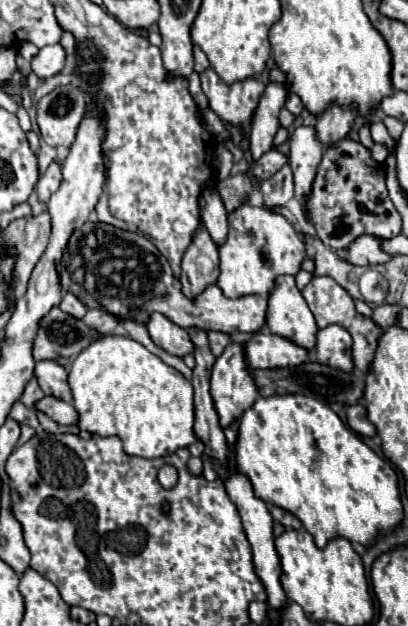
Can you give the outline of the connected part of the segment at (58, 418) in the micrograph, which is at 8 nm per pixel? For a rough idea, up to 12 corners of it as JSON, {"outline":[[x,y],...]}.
{"outline":[[43,396],[35,410],[57,424],[77,424],[75,408],[59,398]]}

